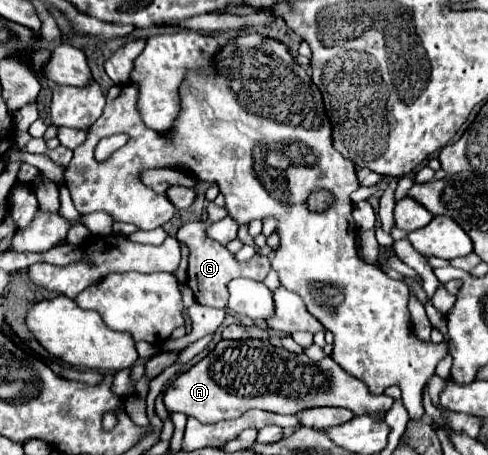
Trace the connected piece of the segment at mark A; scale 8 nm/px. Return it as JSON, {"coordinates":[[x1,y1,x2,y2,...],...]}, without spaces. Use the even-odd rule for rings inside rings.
{"coordinates":[[247,338,221,340,209,356,175,378,165,390,165,406,167,410,193,416,203,424,213,424,239,418,253,408,277,414,297,414,317,406,341,406,357,416,381,414,393,406,393,398,371,394,361,380,349,376,331,356,319,360,317,366,305,354,295,354,283,346,275,348,269,342]]}

